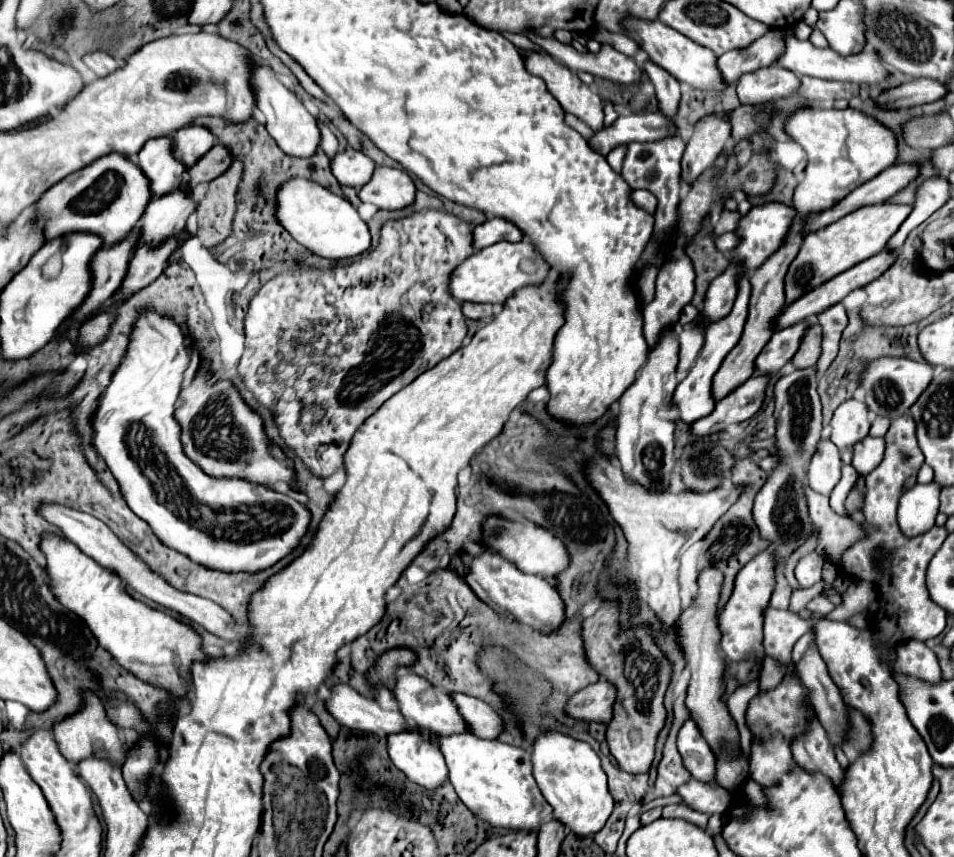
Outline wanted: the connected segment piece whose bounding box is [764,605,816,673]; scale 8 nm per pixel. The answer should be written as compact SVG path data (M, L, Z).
M768 605L768 607L764 609L764 649L766 649L766 655L770 655L770 657L778 659L780 663L784 663L784 665L788 667L788 673L794 673L796 669L794 669L792 659L790 659L790 651L792 651L794 643L796 643L804 633L810 631L810 627L812 627L814 621L816 621L816 619L804 621L804 619L800 619L794 611L780 611L780 609L774 609L774 607Z

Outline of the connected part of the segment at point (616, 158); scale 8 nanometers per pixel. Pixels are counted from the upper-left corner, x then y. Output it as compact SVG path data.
M620 145L612 150L607 156L606 159L609 165L616 172L620 172L622 169L623 159L626 155L627 145Z

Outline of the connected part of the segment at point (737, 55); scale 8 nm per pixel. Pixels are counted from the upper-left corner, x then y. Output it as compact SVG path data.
M770 29L764 37L756 39L750 47L728 51L718 57L716 67L726 83L736 83L740 75L748 71L756 71L758 67L770 67L776 63L776 55L780 55L784 41L782 31Z

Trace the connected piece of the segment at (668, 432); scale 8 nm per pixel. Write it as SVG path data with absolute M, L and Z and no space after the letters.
M666 331L660 343L650 351L646 365L638 371L636 381L620 397L620 415L616 431L616 457L622 465L622 473L632 483L642 485L650 493L664 491L670 487L674 469L674 429L676 421L662 419L658 413L674 407L672 395L678 385L678 339L674 331Z

